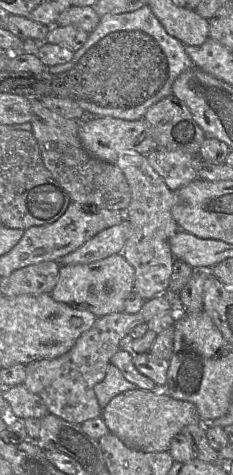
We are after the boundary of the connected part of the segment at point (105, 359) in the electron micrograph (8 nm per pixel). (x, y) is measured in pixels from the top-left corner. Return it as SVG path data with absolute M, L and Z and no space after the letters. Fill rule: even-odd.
M166 290L146 300L136 313L116 312L97 318L93 326L81 334L65 354L25 365L23 385L43 400L48 413L69 423L81 425L86 420L101 417L102 409L98 404L94 386L104 379L110 358L120 349L121 339L138 324L147 323L161 312L174 311L177 306L181 306L179 294Z

